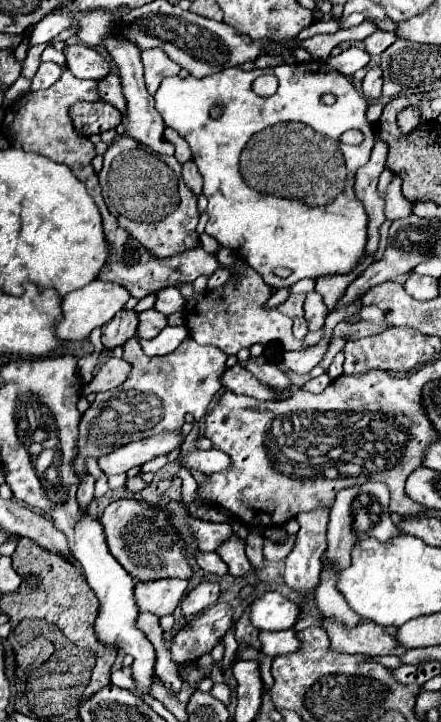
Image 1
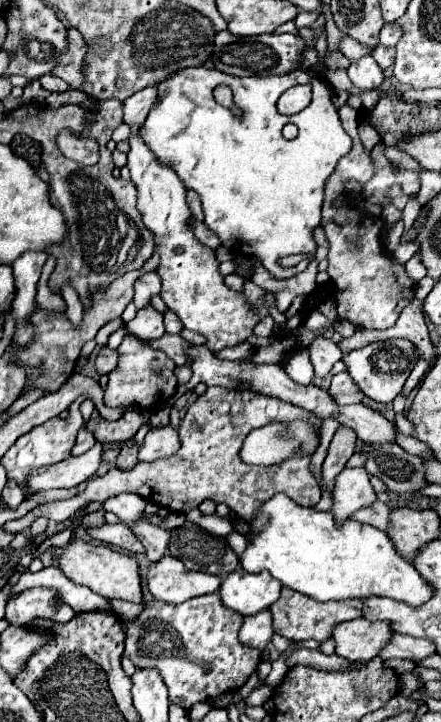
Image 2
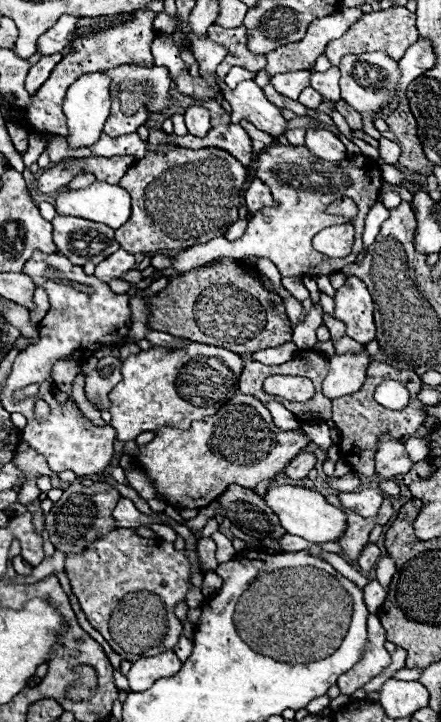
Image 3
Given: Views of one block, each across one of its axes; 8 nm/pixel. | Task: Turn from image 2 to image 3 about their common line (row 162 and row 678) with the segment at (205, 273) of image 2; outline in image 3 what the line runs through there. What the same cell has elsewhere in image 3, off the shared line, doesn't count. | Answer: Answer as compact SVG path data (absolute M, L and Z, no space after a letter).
M162 652L152 658L142 658L132 664L128 672L128 682L132 692L148 690L156 680L170 678L180 670L182 662L176 658L174 652Z

